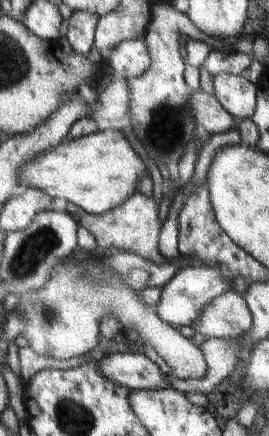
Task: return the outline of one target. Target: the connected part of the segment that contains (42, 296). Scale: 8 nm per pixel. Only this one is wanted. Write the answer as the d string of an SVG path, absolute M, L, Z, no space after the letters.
M98 255L96 259L89 259L88 261L78 263L71 267L58 264L53 268L49 275L47 284L36 292L18 296L21 298L22 305L16 311L18 317L24 324L23 335L28 339L29 347L31 347L38 355L44 357L53 357L66 361L78 355L87 354L92 351L98 344L103 344L101 331L99 330L99 323L104 314L114 316L121 325L122 332L125 334L129 329L137 329L140 335L140 341L151 345L154 351L164 359L164 363L172 369L173 377L178 379L202 379L208 371L204 354L196 347L190 339L182 336L178 330L175 330L170 324L164 323L163 319L158 317L153 306L149 306L138 299L136 290L128 287L115 272L106 272L99 263Z

